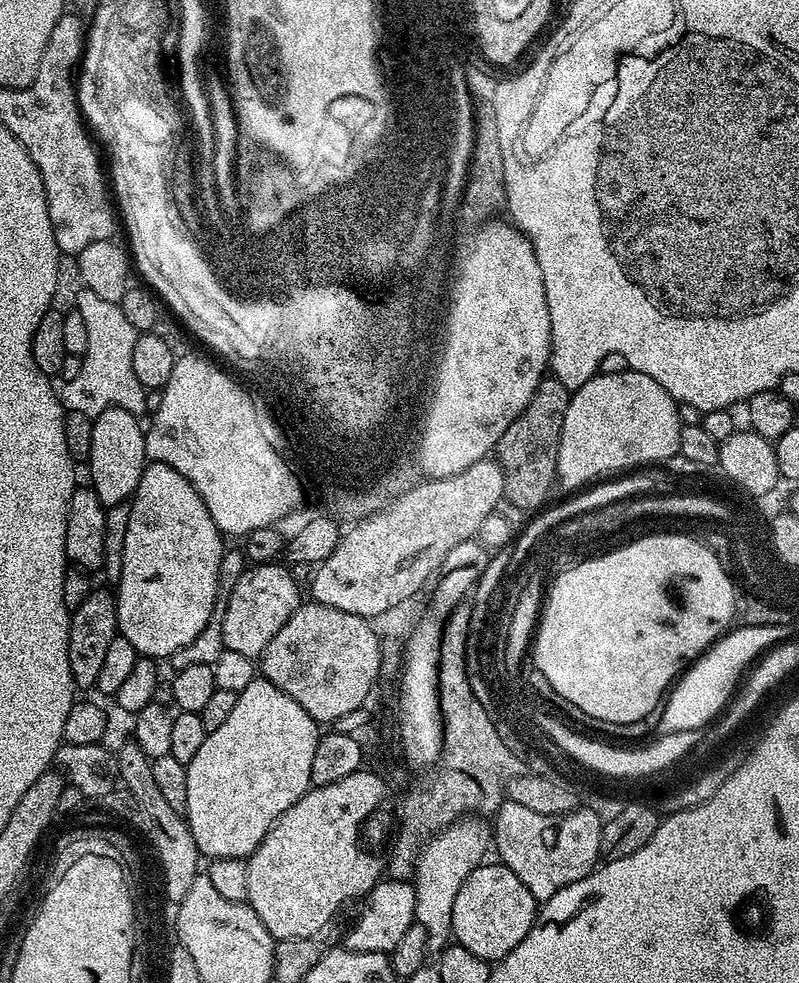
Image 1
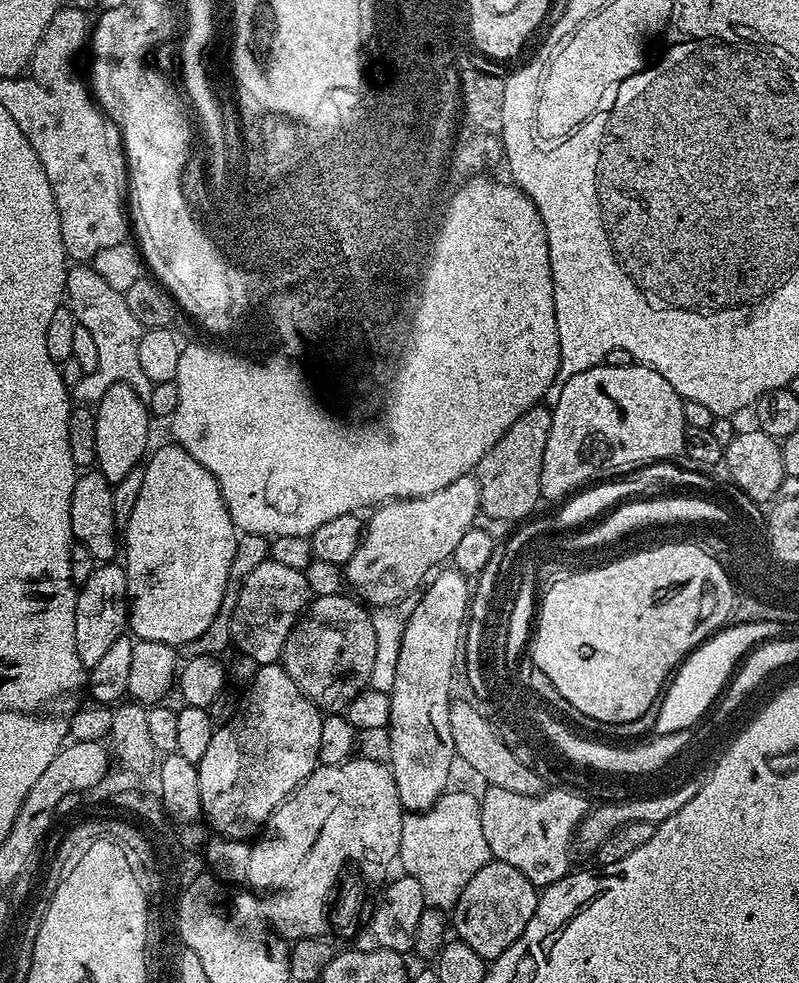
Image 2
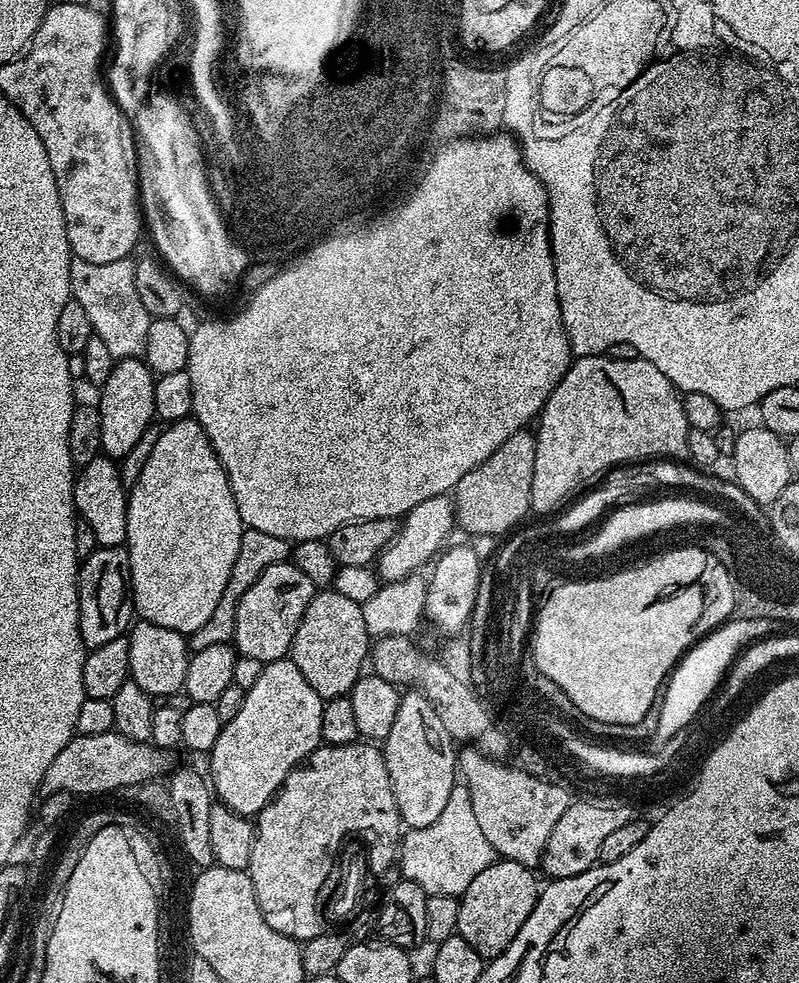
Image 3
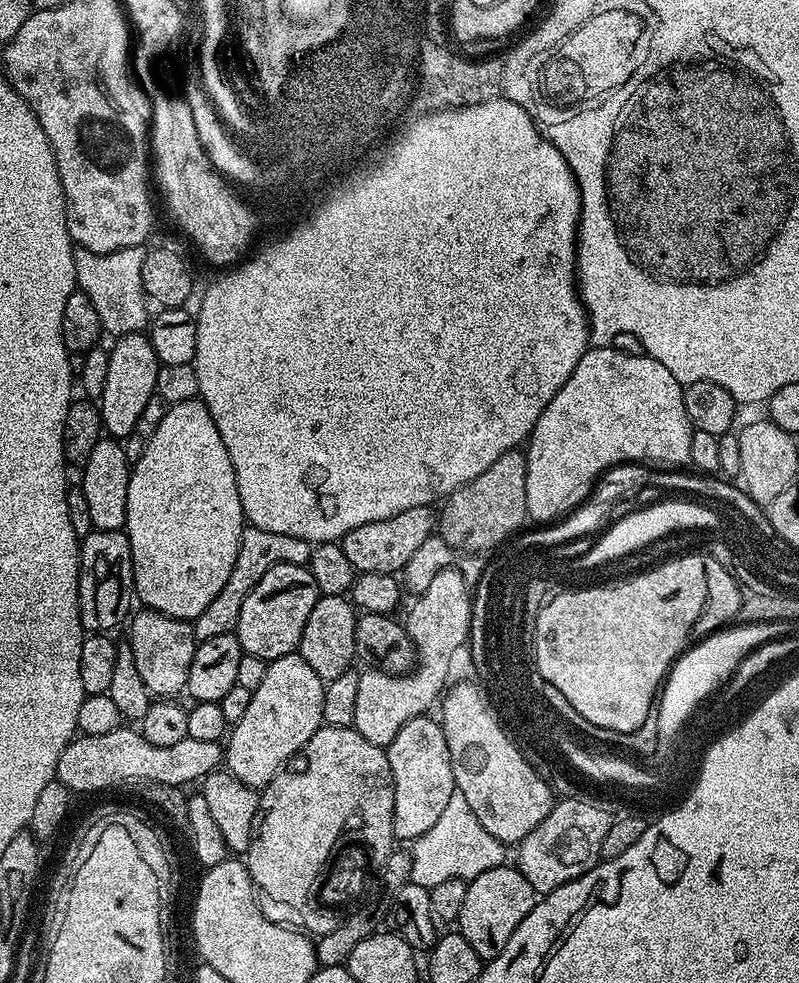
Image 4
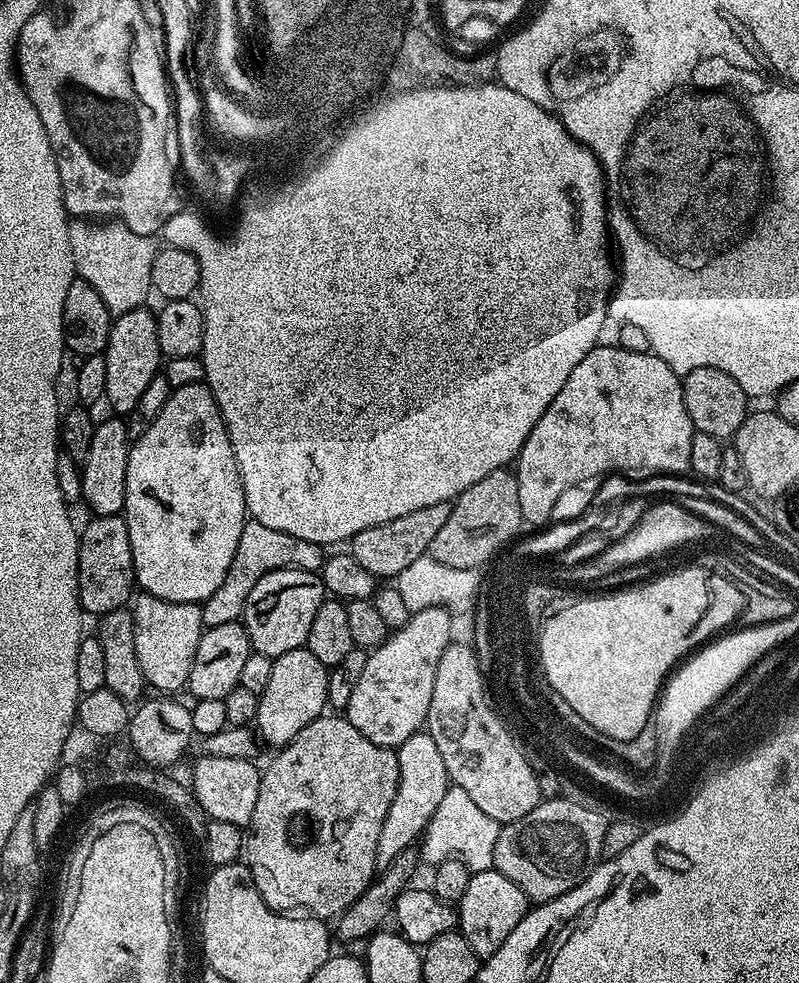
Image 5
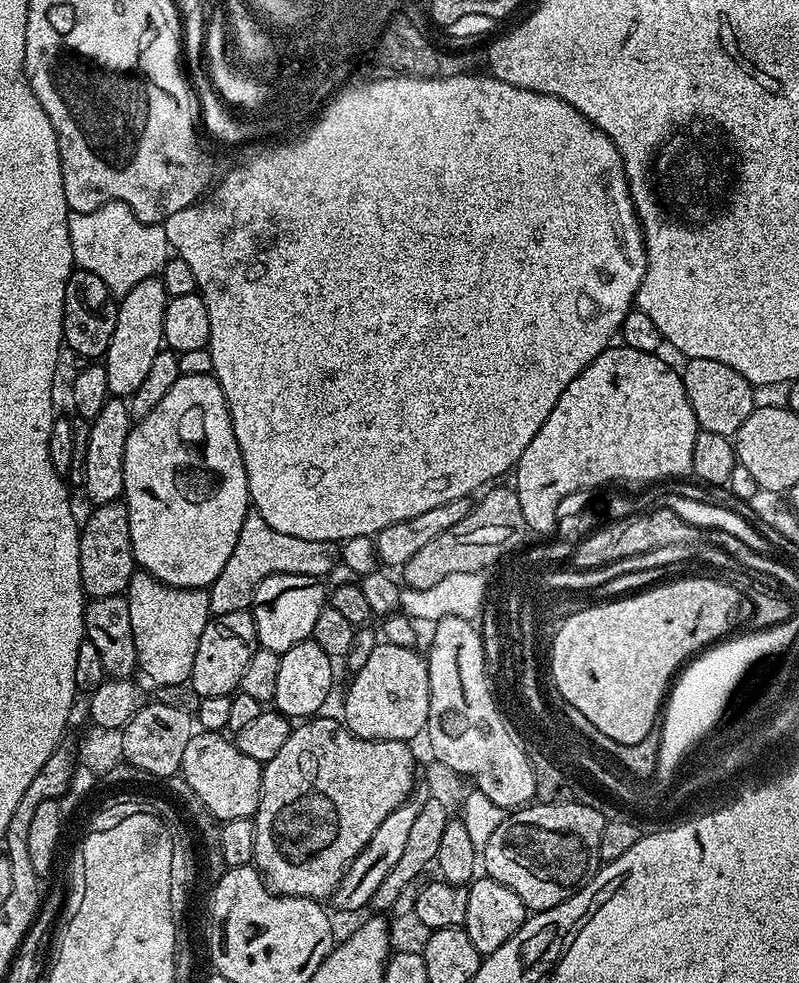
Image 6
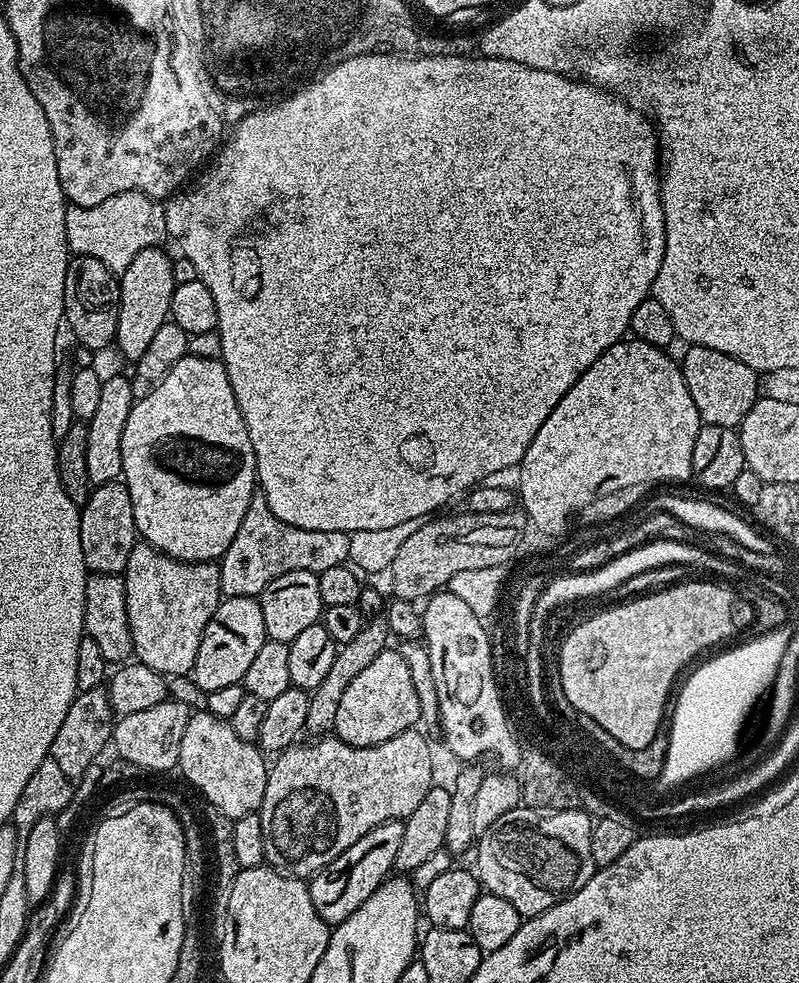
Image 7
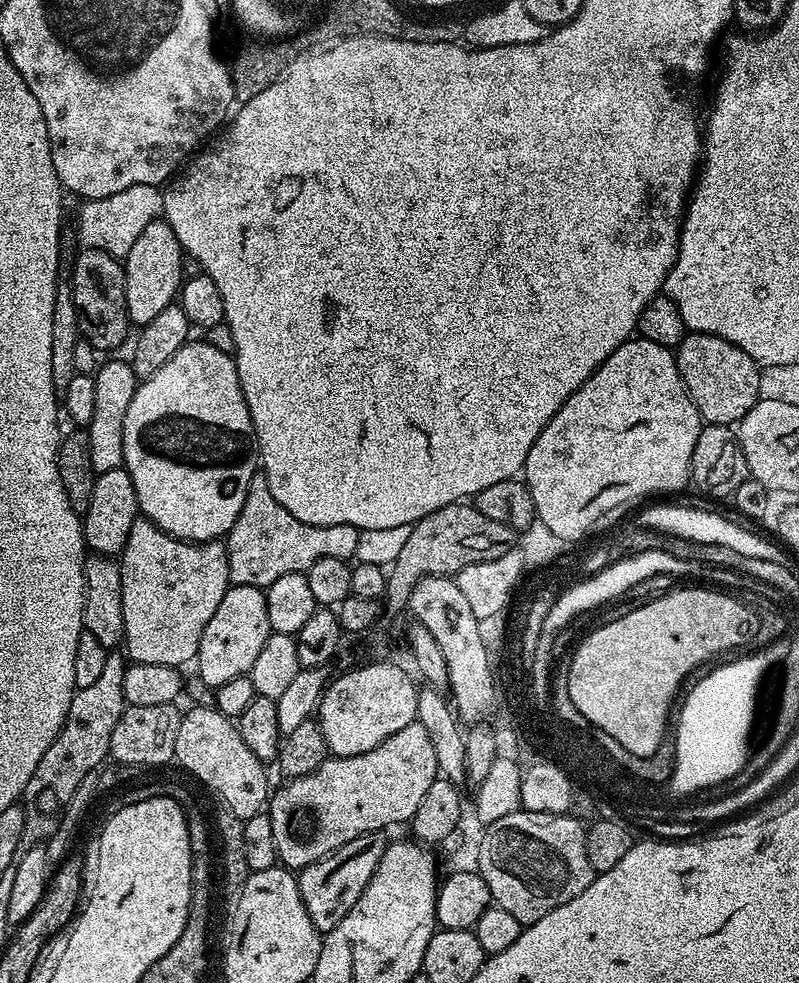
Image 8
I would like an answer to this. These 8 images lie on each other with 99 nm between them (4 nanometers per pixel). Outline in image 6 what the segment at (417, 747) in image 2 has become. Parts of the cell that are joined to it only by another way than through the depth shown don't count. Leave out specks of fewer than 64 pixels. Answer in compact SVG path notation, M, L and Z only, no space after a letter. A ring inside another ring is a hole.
M409 798L398 810L386 814L386 822L382 822L378 826L378 830L374 830L374 838L370 838L370 842L366 842L366 846L354 858L354 862L346 869L343 878L332 892L330 904L333 909L336 907L340 912L356 912L359 908L367 909L371 905L374 890L378 890L382 878L386 878L386 874L390 874L394 862L398 862L402 850L406 847L406 837L410 835L410 826L413 824L420 806L419 799Z

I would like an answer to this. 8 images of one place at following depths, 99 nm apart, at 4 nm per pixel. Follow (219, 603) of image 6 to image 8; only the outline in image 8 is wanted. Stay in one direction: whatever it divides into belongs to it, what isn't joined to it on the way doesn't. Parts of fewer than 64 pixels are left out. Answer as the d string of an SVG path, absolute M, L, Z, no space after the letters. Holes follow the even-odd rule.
M257 470L254 478L250 478L246 502L242 502L242 510L226 537L229 581L232 584L267 590L286 574L307 573L308 568L318 562L318 558L351 561L358 550L360 531L353 524L314 526L298 522L298 518L294 518L294 514L290 514L286 506L278 506L278 502L274 502L267 476L263 471Z

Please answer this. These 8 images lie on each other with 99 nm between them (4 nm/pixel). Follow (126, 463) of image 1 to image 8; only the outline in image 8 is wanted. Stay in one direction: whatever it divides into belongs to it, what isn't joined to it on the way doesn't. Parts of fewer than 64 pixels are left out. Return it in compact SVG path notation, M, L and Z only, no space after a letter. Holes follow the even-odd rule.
M158 218L138 234L134 246L130 246L127 256L123 257L124 285L126 286L126 310L133 325L149 324L166 306L177 299L184 276L186 253L181 248L174 230L167 220Z

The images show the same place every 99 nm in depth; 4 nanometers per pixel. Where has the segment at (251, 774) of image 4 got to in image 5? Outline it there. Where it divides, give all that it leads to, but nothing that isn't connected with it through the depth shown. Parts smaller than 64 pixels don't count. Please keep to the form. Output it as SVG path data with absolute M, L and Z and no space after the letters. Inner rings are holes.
M307 646L298 650L290 650L290 654L275 657L270 670L270 682L266 690L259 692L260 701L254 721L255 731L259 739L273 744L279 750L289 744L310 722L314 722L325 711L328 704L327 682L329 669L325 668L314 654L310 654Z

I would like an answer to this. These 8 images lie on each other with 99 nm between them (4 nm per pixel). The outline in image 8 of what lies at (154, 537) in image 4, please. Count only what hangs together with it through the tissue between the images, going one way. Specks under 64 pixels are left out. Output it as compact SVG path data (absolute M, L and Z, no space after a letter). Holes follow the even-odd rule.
M207 339L195 340L183 344L178 350L178 354L174 354L174 358L170 358L170 362L161 366L148 380L137 383L134 398L130 398L130 407L126 409L126 422L122 422L123 467L128 469L130 478L134 482L134 494L138 498L138 512L143 519L159 526L174 540L216 542L227 537L242 510L242 502L246 502L246 490L250 486L250 478L254 478L254 474L258 470L258 449L254 422L250 418L250 410L246 406L246 398L242 394L235 359L227 352L214 350L214 346L210 346Z

